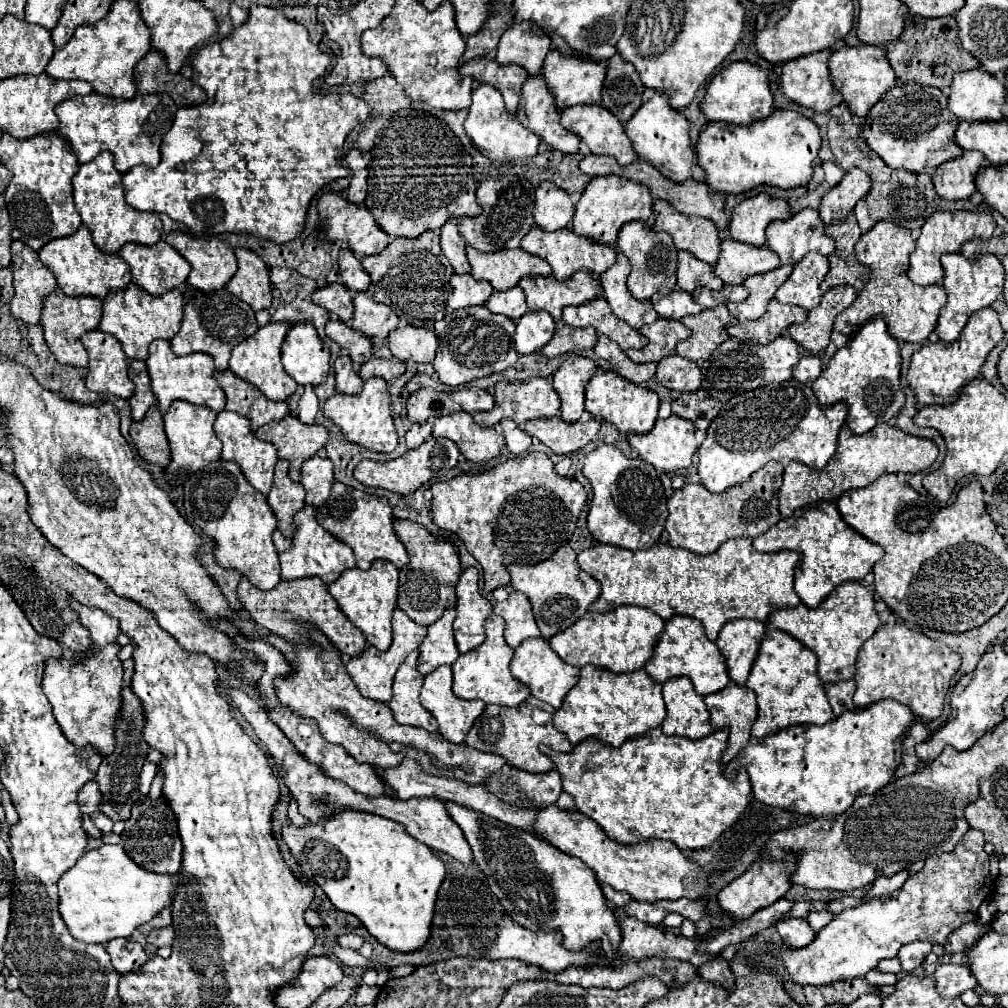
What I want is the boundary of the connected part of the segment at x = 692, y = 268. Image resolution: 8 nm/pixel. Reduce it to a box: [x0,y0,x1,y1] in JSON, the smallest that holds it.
[677,250,723,292]

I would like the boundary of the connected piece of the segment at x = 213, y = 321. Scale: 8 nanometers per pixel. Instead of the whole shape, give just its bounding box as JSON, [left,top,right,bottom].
[169,288,259,370]

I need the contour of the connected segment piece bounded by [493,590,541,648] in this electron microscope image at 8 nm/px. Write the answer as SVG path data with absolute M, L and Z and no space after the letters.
M511 592L507 600L497 602L493 612L501 616L507 624L505 628L505 640L509 646L519 646L527 638L537 638L539 628L535 624L533 612L531 612L531 602L523 592Z

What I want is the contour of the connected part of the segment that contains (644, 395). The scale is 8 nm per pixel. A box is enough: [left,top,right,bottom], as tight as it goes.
[585,372,659,434]

